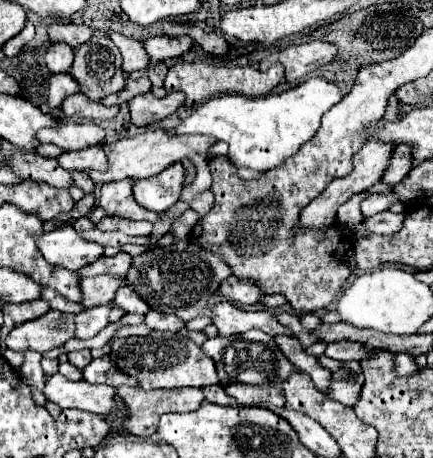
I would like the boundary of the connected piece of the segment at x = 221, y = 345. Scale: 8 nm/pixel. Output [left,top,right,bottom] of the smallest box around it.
[202,330,300,406]

